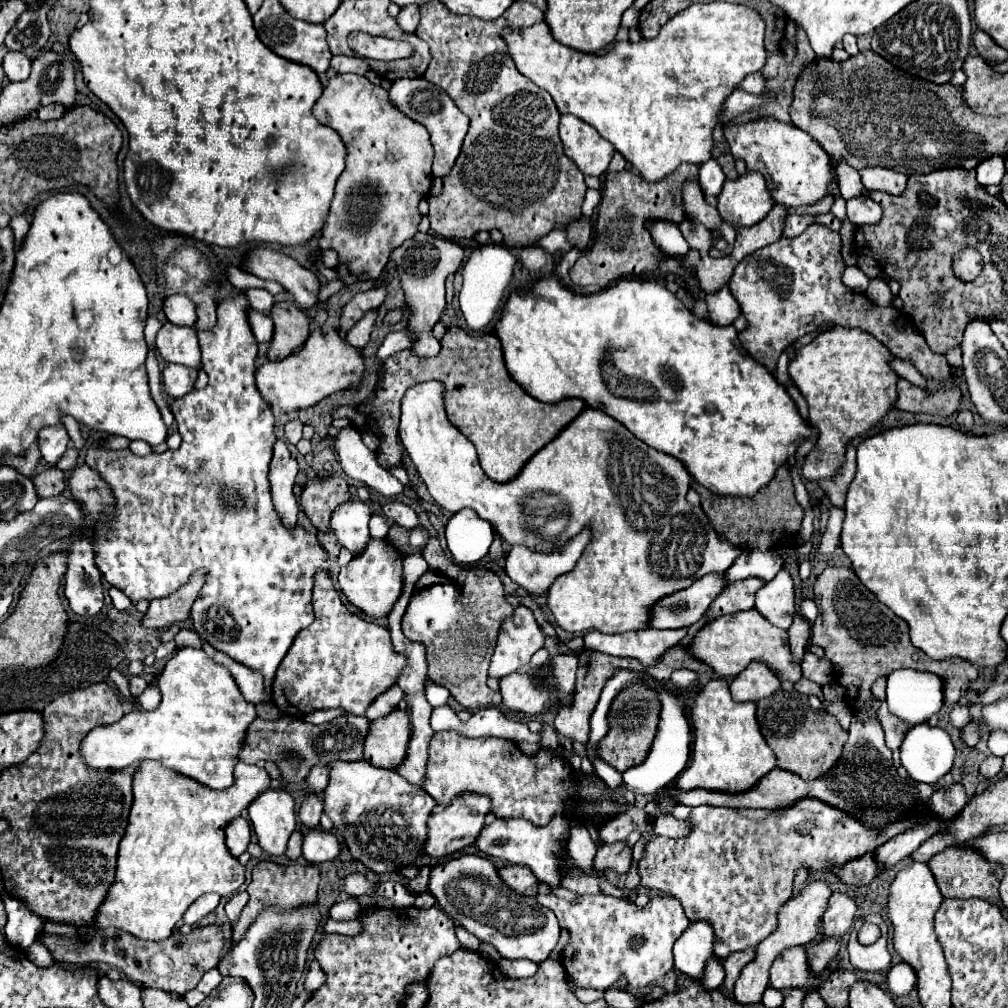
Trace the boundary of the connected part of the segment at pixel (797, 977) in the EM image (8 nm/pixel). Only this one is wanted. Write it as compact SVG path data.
M802 946L786 948L770 968L770 984L776 990L800 988L800 986L818 986L816 978L810 974L806 964L806 952Z

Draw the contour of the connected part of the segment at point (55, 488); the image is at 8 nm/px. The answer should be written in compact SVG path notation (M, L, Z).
M48 468L48 470L40 472L40 474L36 474L32 480L36 482L40 498L58 496L58 494L62 494L66 490L64 472L60 468Z

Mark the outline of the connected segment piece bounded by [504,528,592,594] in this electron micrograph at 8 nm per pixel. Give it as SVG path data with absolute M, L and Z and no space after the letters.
M584 528L574 540L570 540L564 548L560 548L556 552L536 552L526 546L512 546L504 558L504 570L516 584L524 586L530 594L544 594L556 576L574 568L576 560L580 558L582 550L590 544L590 540L592 540L592 532L590 532L590 528Z

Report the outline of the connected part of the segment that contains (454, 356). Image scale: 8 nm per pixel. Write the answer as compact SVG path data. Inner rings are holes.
M450 326L446 336L440 340L442 350L436 358L432 360L416 360L416 356L410 356L408 350L396 352L394 356L390 356L384 362L384 382L382 382L382 392L376 392L376 398L368 404L368 408L372 410L372 416L376 418L378 430L376 432L380 436L380 448L378 448L378 460L384 468L394 466L394 464L402 464L402 448L398 444L398 420L400 420L400 400L404 396L404 392L420 382L426 380L440 380L446 384L446 412L448 412L448 420L476 446L478 450L478 458L480 464L484 468L484 472L496 480L496 482L508 482L512 480L520 468L526 464L526 460L530 456L534 456L542 446L546 446L568 422L572 422L586 406L586 402L582 398L564 398L556 404L544 404L532 396L528 396L528 392L510 378L508 370L506 370L506 362L504 362L504 352L502 352L502 344L500 338L496 334L482 334L482 336L470 336L468 332L464 332L458 326Z

